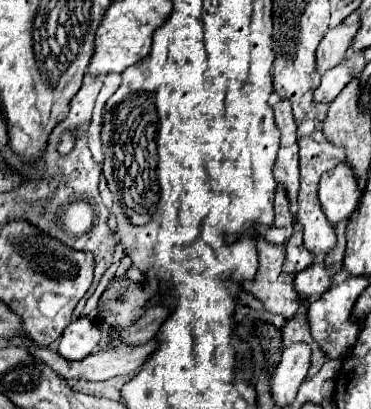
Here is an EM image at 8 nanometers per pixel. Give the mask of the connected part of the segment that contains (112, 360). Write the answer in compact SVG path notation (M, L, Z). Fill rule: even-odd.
M148 341L146 345L140 345L140 347L118 345L118 347L108 349L108 345L106 345L106 347L98 347L96 353L90 353L90 355L84 357L82 361L68 361L68 359L60 357L60 353L52 351L52 349L48 349L48 347L38 347L38 345L28 347L28 351L30 351L38 361L42 361L44 365L48 365L48 367L54 369L56 373L60 373L64 379L72 379L72 381L78 381L78 379L106 381L106 379L110 379L110 377L118 377L118 375L134 373L134 371L138 371L138 367L146 361L146 357L152 353L152 349L156 349L156 341Z

